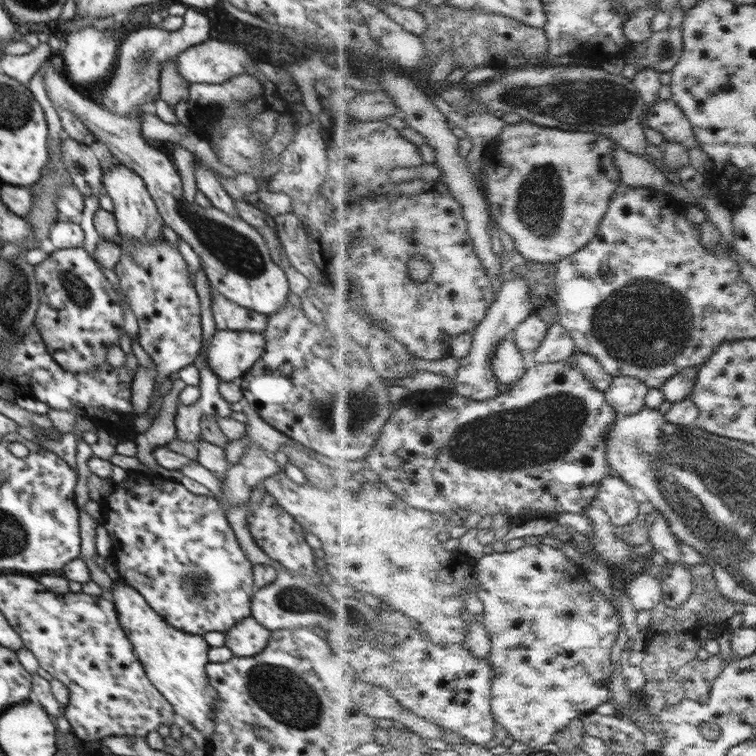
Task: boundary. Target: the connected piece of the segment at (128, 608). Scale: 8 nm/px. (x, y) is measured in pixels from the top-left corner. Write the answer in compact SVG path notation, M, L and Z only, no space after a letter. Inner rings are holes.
M116 580L111 590L111 600L119 615L119 626L133 645L147 678L172 704L174 712L202 732L208 740L213 736L214 716L218 692L210 686L205 669L209 664L208 645L202 635L187 634L168 625L132 585Z

